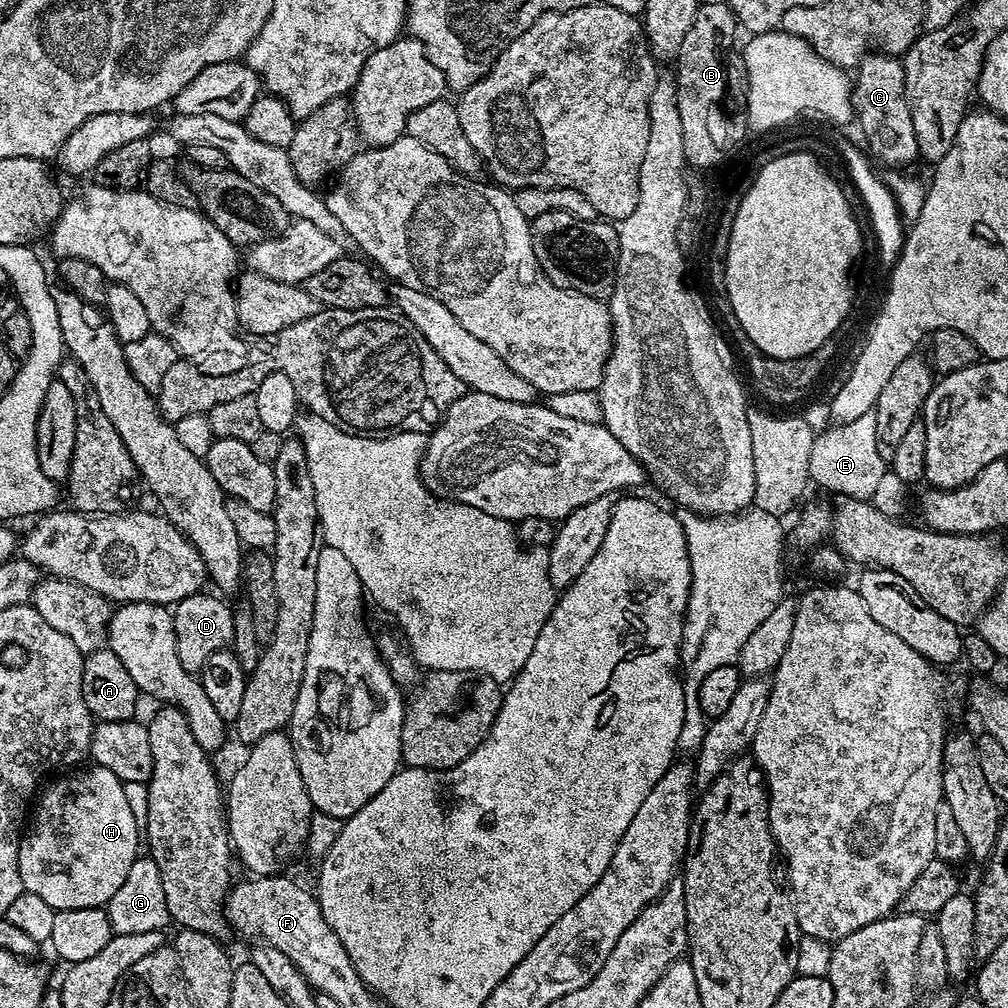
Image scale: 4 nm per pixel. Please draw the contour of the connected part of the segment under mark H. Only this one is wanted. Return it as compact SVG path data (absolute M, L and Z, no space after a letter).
M93 763L92 768L84 767L88 766L57 775L60 777L39 793L18 850L18 870L22 874L24 891L38 894L38 898L58 912L107 906L118 886L126 882L126 874L130 874L130 866L134 866L142 848L142 830L134 822L124 781L101 764Z

